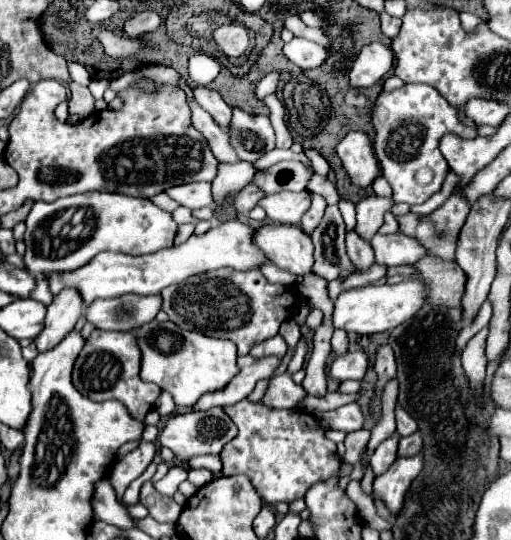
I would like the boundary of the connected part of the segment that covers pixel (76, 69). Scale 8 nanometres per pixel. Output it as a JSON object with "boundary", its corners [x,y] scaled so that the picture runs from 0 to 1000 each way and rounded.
{"boundary":[[[135,117],[135,135],[139,135],[139,146],[155,157],[174,157],[174,131],[155,117]]]}

